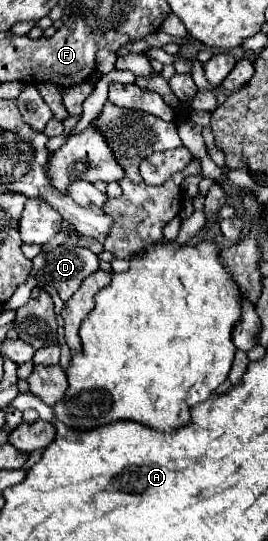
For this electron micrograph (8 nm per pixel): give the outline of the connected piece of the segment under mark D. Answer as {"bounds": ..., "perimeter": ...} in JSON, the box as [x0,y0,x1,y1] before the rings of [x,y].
{"bounds":[26,239,98,301],"perimeter":[[[68,239],[68,241],[60,243],[58,247],[50,249],[50,251],[40,251],[32,259],[32,271],[28,275],[26,285],[28,287],[34,287],[34,285],[40,285],[40,287],[50,285],[50,287],[56,289],[56,293],[60,295],[62,301],[68,301],[78,291],[78,287],[82,285],[82,281],[88,275],[92,275],[96,269],[98,269],[98,257],[88,247],[82,247],[78,243],[78,239]]]}

